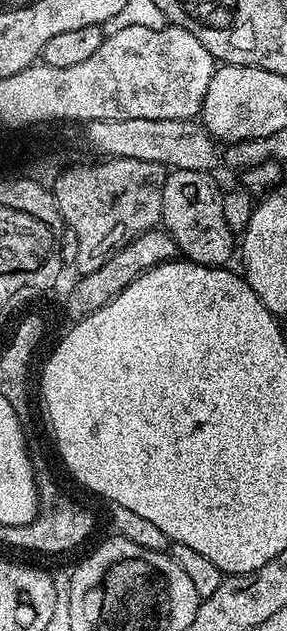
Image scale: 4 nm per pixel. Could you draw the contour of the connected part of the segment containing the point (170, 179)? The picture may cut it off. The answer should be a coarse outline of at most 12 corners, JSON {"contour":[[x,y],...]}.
{"contour":[[168,171],[162,227],[194,264],[237,252],[207,172]]}

